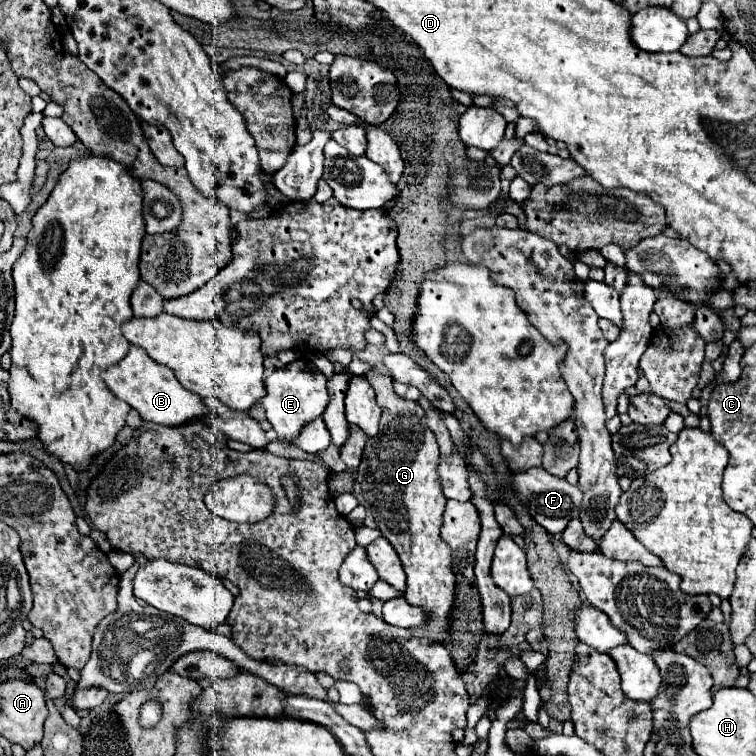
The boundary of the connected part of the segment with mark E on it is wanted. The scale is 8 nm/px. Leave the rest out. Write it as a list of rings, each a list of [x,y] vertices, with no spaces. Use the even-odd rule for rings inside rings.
[[[301,359],[287,363],[281,369],[275,369],[265,379],[265,389],[267,389],[267,395],[261,399],[261,405],[265,407],[267,421],[277,431],[279,441],[289,441],[297,437],[305,423],[323,415],[323,409],[327,407],[327,401],[329,401],[325,375],[315,365]]]

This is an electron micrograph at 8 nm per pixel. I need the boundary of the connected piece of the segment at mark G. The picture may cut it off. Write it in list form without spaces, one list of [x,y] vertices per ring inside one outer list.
[[[369,369],[363,377],[375,389],[383,415],[379,433],[367,439],[361,465],[357,467],[357,483],[373,511],[377,529],[393,545],[403,563],[407,573],[405,599],[429,613],[423,625],[411,629],[413,635],[425,637],[429,643],[445,645],[451,641],[447,631],[451,627],[449,619],[455,603],[455,573],[451,569],[451,549],[439,537],[447,503],[437,475],[439,445],[425,423],[421,405],[399,397],[393,391],[393,381],[381,381],[391,377],[389,373]]]

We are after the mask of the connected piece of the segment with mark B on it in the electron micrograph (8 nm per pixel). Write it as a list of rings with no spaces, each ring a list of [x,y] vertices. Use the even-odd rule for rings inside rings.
[[[131,345],[129,353],[117,363],[111,365],[103,373],[103,381],[111,389],[113,395],[129,403],[133,409],[139,411],[143,421],[167,425],[167,427],[179,427],[185,425],[187,421],[199,421],[211,417],[211,411],[205,407],[203,399],[199,399],[195,393],[187,391],[175,377],[175,373],[165,367],[155,363],[145,349]]]

